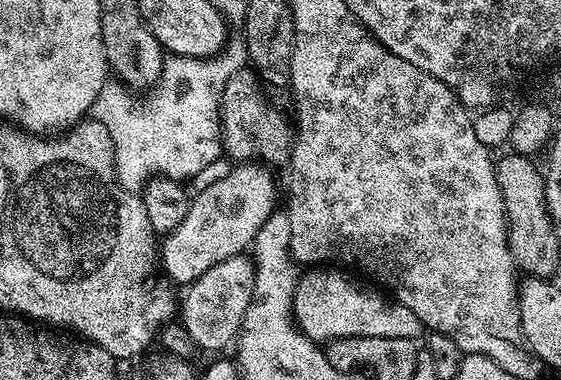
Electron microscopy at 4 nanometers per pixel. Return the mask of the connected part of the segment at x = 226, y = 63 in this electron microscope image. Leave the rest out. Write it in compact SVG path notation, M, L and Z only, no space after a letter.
M242 43L224 44L218 52L208 57L178 57L171 55L164 60L163 70L155 81L152 92L142 101L134 97L132 90L118 80L108 80L101 95L97 95L93 110L94 120L109 127L109 135L115 148L115 177L118 184L132 191L142 190L148 181L157 177L169 177L180 183L197 175L197 171L220 160L225 153L225 134L219 120L219 104L225 91L225 83L248 64L247 47Z

